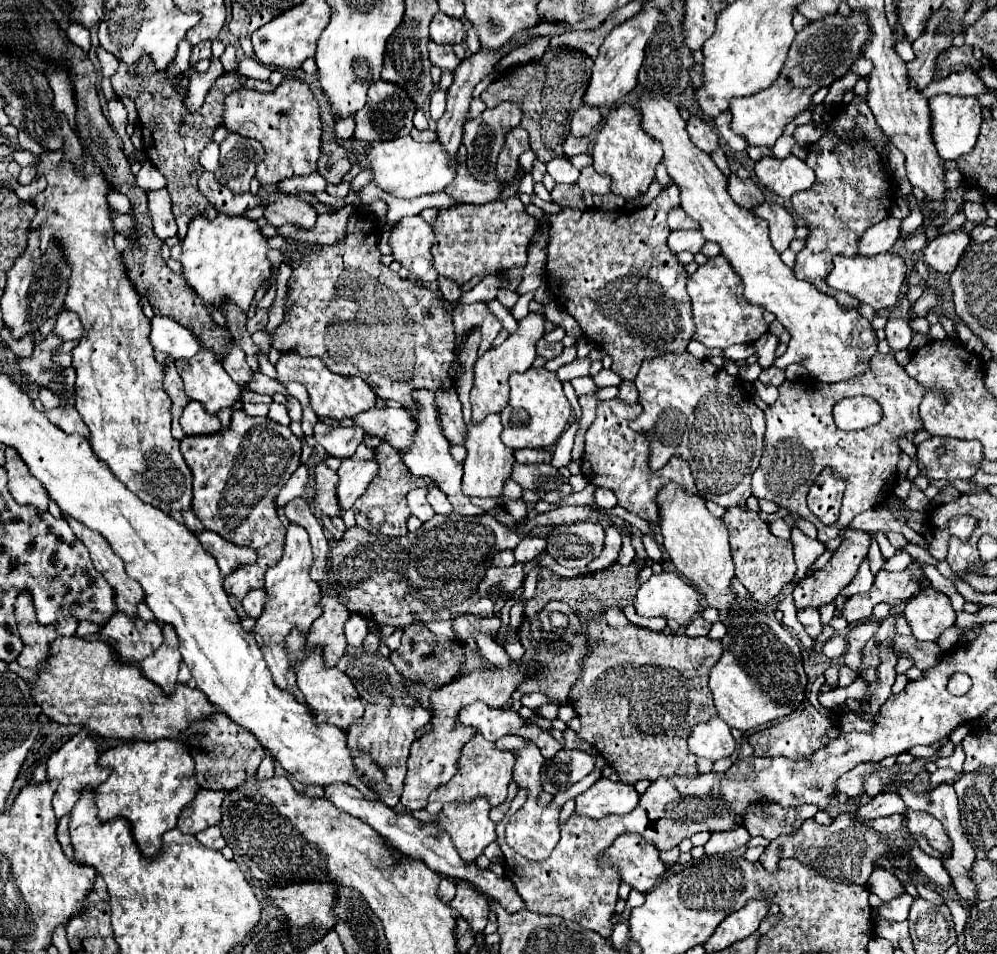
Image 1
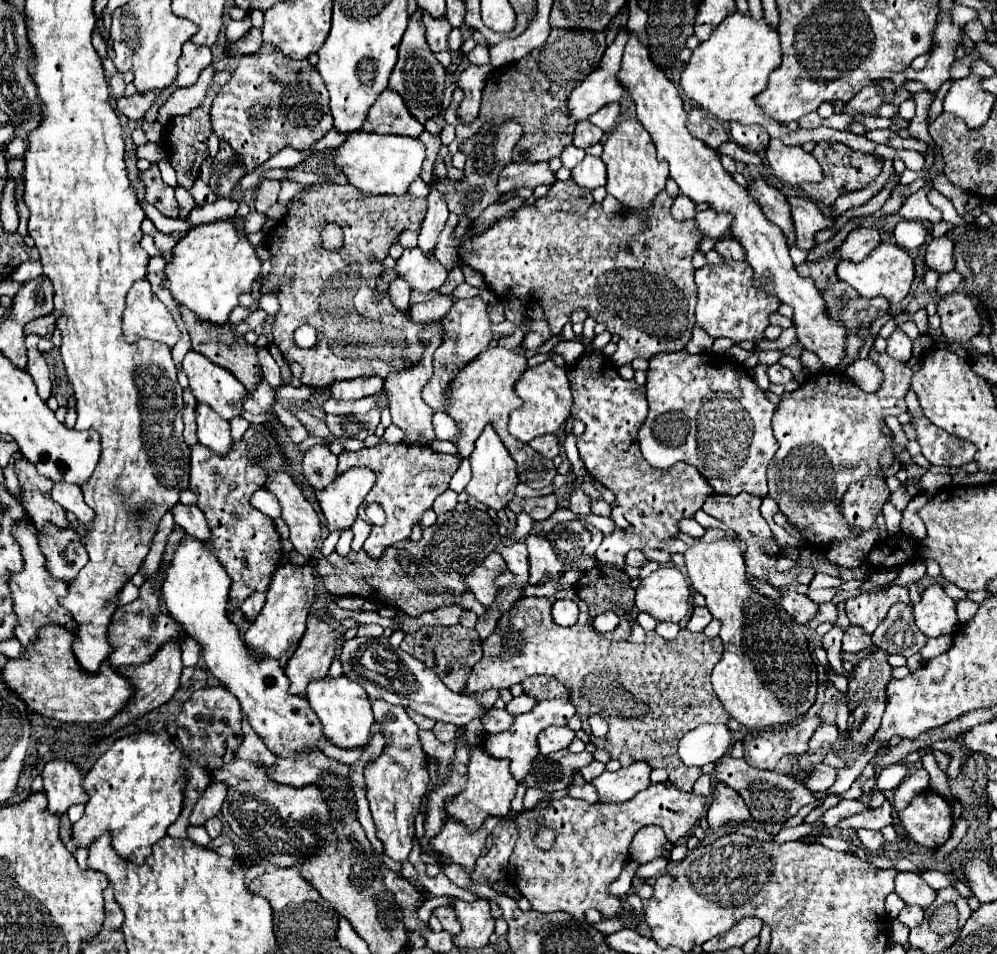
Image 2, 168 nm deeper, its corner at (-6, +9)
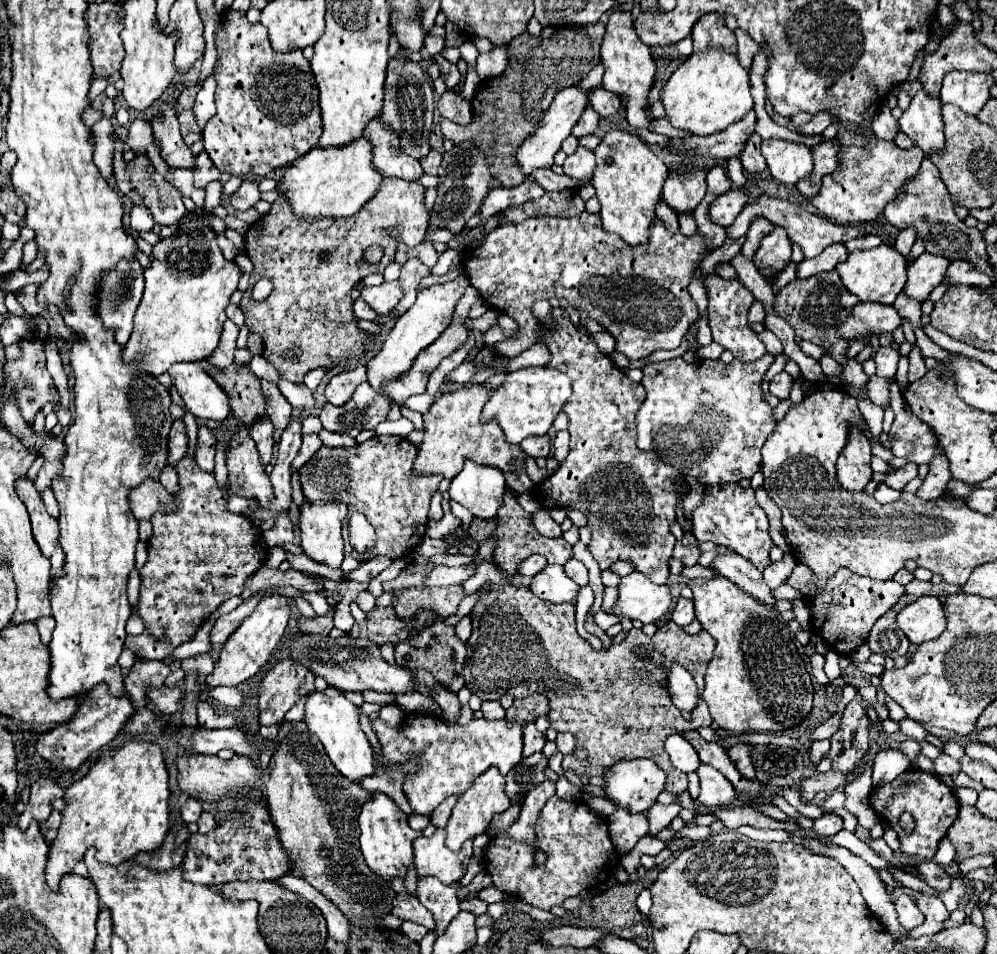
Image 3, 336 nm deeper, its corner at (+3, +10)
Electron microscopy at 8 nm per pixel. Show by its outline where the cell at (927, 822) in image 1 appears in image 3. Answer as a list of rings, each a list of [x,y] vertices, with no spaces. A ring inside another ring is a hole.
[[[908,769],[900,773],[894,781],[876,787],[870,795],[870,807],[882,821],[886,821],[898,833],[900,851],[916,861],[926,861],[936,855],[938,843],[946,837],[948,829],[952,827],[952,823],[958,819],[958,813],[960,813],[960,803],[954,791],[934,773],[926,773],[920,769]],[[904,811],[912,813],[916,819],[914,833],[906,833],[898,825],[898,817]]]

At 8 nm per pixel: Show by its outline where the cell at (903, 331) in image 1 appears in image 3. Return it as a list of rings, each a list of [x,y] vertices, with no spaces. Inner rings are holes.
[[[880,347],[880,351],[878,351],[876,357],[874,357],[878,375],[892,381],[894,375],[896,375],[898,359],[900,359],[900,355],[898,355],[898,349],[896,349],[896,347]]]

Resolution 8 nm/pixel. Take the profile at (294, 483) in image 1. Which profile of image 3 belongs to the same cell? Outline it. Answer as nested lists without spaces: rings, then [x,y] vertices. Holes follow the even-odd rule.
[[[230,495],[230,497],[228,497],[226,509],[228,509],[230,513],[244,513],[248,507],[250,507],[250,511],[252,511],[252,513],[256,511],[254,499],[242,499],[242,497],[236,497],[236,495]]]

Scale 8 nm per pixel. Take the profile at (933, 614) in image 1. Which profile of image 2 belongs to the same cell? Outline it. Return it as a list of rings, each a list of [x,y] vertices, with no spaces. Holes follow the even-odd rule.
[[[931,584],[921,594],[921,600],[913,606],[915,624],[925,636],[949,634],[957,628],[957,604],[949,598],[939,584]]]

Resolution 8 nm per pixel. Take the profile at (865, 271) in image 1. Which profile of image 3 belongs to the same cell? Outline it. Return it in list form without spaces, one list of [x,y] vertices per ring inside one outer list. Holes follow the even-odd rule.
[[[880,245],[874,249],[850,253],[848,259],[836,267],[836,271],[840,273],[844,287],[850,293],[854,293],[860,301],[882,301],[884,305],[892,305],[898,293],[904,289],[906,263],[906,257],[900,255],[894,247]]]

